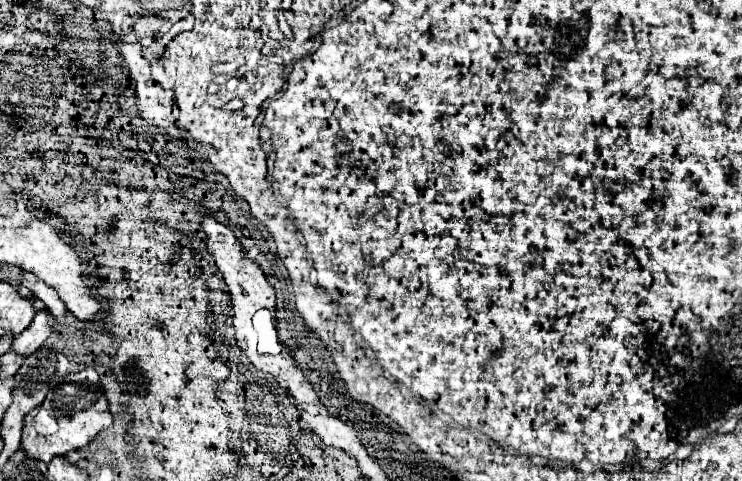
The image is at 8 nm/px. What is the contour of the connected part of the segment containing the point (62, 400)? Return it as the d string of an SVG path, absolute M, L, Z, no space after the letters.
M85 368L81 372L65 376L65 380L47 394L47 400L25 416L21 448L27 452L27 456L49 462L55 456L63 456L89 444L99 430L111 424L113 416L99 382L99 374L93 368Z

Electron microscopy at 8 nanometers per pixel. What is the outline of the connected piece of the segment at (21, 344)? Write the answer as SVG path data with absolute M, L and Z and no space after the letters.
M37 312L35 318L31 320L31 324L19 336L13 338L11 350L21 352L21 356L29 356L43 346L43 342L49 338L49 334L51 334L51 328L49 328L47 314Z

